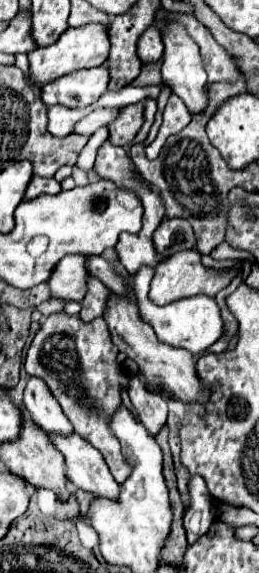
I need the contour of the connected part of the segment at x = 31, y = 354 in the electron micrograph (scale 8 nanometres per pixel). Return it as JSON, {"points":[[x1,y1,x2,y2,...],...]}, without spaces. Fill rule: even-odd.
{"points":[[56,312,44,320,34,336,26,352,24,370,28,376,44,380,48,390,52,390,52,396,60,402,66,418,72,422,74,432,104,454,114,480,122,484,130,474,130,466,120,454,120,442,112,430,108,430,108,418,112,418,122,404,120,392,128,390,128,374,116,362,116,356,118,350,110,340,110,330,104,318,96,318,96,322,86,324,78,316]]}

